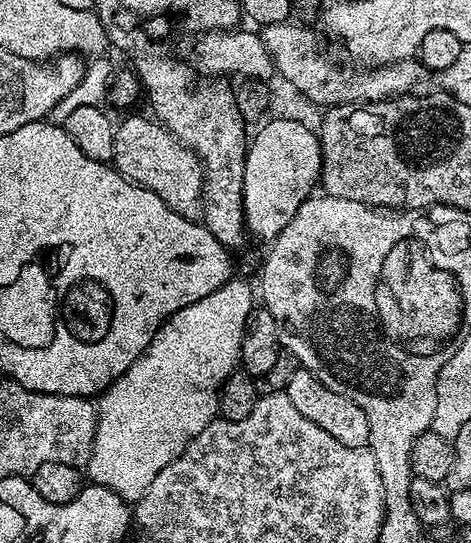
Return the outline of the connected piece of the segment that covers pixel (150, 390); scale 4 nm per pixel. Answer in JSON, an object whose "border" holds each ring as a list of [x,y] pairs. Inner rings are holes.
{"border":[[[233,278],[227,280],[218,290],[214,290],[214,294],[210,294],[206,298],[198,298],[198,302],[190,302],[190,306],[175,312],[156,331],[150,346],[146,346],[146,350],[134,361],[130,366],[130,370],[126,370],[126,374],[119,376],[105,392],[100,393],[96,418],[96,437],[92,447],[92,455],[86,461],[86,476],[91,483],[100,484],[104,488],[110,489],[111,492],[120,496],[123,500],[129,502],[139,500],[140,495],[146,490],[146,486],[150,486],[150,482],[154,482],[154,478],[158,478],[160,471],[170,462],[174,462],[174,458],[178,458],[186,450],[188,443],[194,438],[198,438],[198,434],[202,434],[202,430],[206,430],[206,426],[217,419],[220,407],[220,388],[224,385],[225,378],[231,372],[237,371],[240,362],[240,347],[242,346],[242,334],[246,326],[246,318],[251,314],[254,307],[252,292],[254,296],[253,285],[251,288],[246,281]]]}

